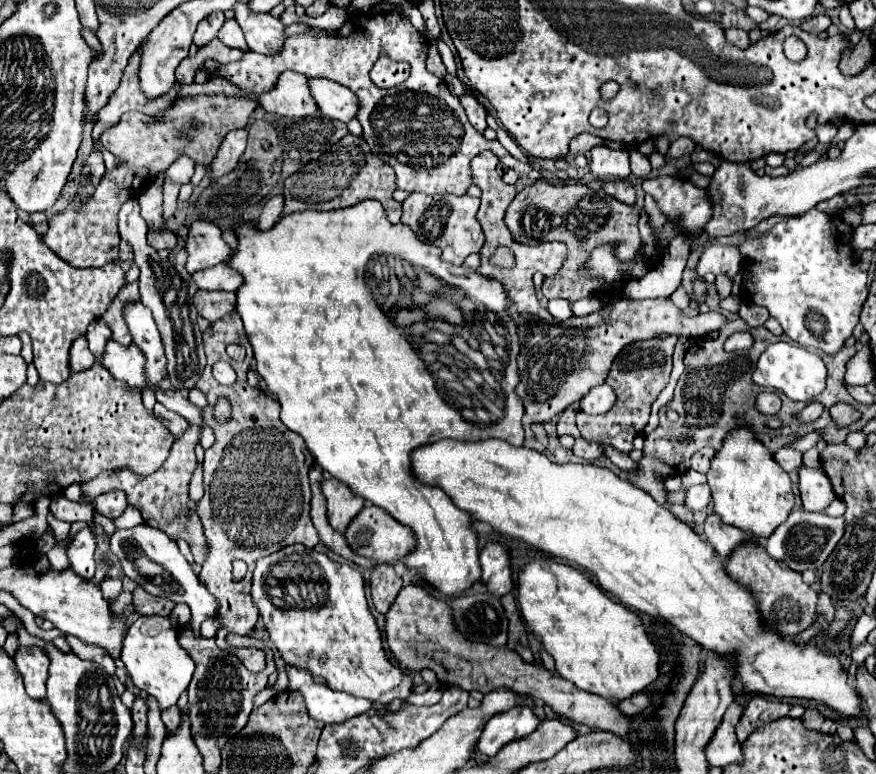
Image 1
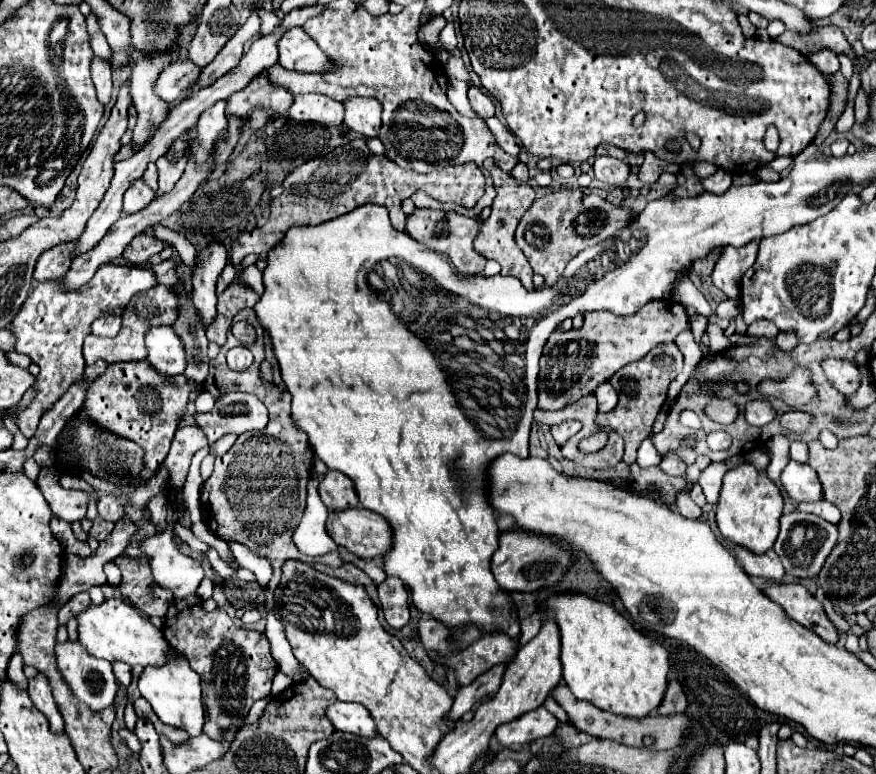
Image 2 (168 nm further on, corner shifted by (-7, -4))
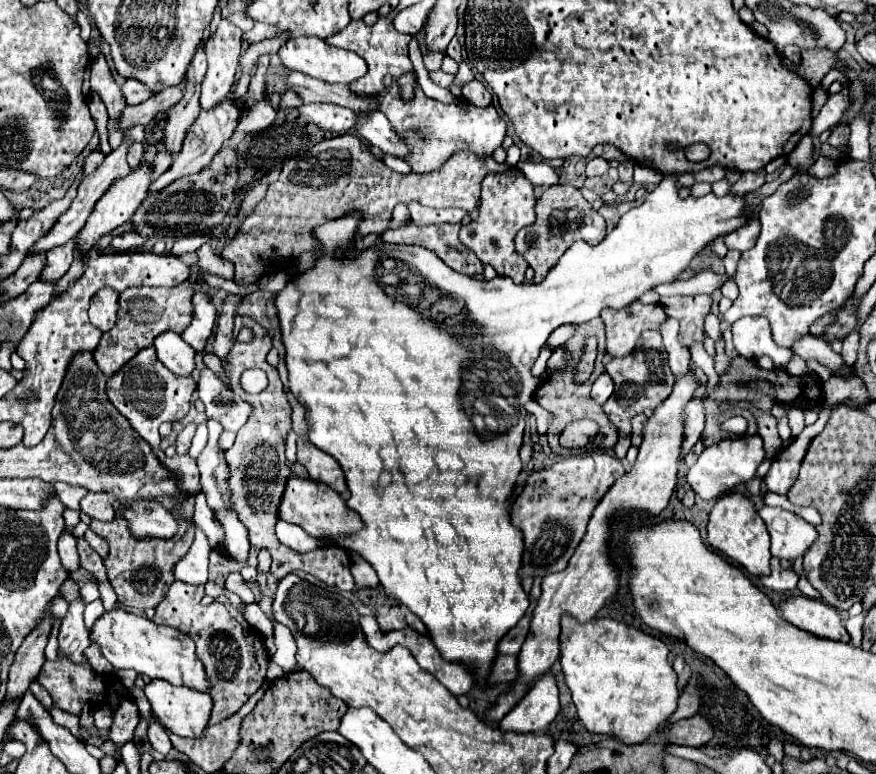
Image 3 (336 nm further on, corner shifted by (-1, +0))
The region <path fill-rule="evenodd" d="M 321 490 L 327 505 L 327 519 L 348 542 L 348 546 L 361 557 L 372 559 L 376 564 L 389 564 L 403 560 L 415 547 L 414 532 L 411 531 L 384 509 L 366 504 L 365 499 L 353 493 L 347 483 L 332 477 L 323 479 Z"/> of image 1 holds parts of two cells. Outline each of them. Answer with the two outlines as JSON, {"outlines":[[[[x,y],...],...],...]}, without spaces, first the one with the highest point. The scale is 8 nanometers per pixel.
{"outlines":[[[[335,477],[323,479],[321,490],[327,505],[330,526],[340,534],[345,533],[345,527],[348,527],[350,521],[367,505],[365,499],[353,493],[347,483]]],[[[367,504],[358,515],[345,527],[343,537],[348,542],[348,546],[361,557],[372,559],[376,564],[389,564],[398,560],[403,560],[415,547],[414,532],[411,531],[384,509],[376,505]]]]}

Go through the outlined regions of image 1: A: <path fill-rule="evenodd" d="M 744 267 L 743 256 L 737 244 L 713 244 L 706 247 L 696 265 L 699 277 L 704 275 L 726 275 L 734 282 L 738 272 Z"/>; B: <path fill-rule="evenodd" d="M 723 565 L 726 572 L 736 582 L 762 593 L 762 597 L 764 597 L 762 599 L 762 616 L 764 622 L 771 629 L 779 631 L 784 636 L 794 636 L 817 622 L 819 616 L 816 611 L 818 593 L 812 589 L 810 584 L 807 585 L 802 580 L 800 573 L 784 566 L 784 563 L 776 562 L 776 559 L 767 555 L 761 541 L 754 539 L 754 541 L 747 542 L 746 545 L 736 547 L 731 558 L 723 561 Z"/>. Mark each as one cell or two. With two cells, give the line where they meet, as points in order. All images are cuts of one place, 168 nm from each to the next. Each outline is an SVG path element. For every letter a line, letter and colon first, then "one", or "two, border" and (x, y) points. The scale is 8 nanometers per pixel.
A: one
B: one

